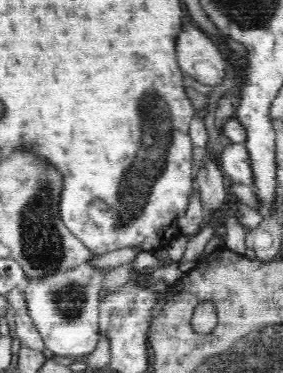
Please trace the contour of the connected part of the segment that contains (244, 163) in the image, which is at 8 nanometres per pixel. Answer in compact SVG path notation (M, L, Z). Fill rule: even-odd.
M231 143L229 147L223 149L220 158L220 169L222 173L230 178L230 182L253 185L256 174L253 174L252 159L249 158L249 151L243 143Z

